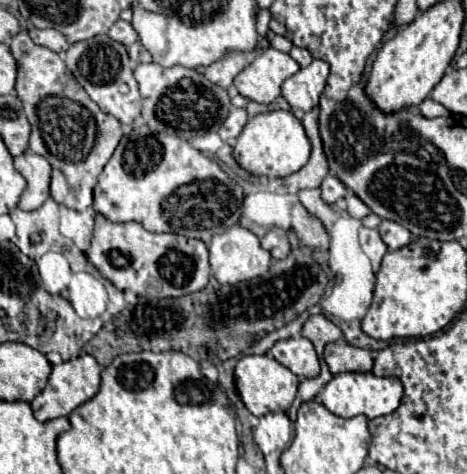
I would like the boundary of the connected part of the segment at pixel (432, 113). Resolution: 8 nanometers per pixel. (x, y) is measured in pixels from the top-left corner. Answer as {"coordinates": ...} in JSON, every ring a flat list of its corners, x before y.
{"coordinates":[[426,98,420,106,418,106,418,110,420,110,420,114,422,116,426,116,426,118,440,118,440,116,450,116,450,110,448,108,444,108,442,104,438,104,438,102,434,102,432,98]]}

